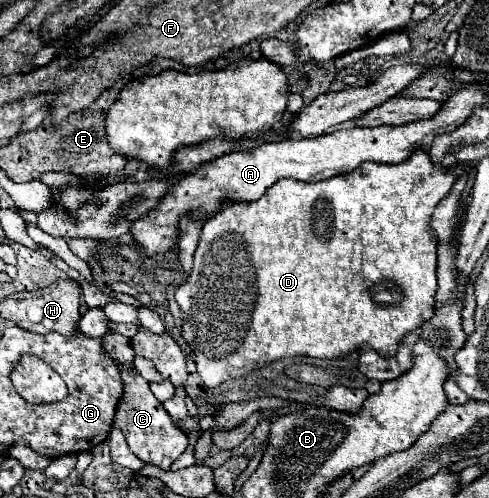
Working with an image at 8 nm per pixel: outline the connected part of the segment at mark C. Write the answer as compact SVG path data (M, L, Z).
M108 331L104 337L102 337L102 343L104 343L104 353L116 361L120 365L120 375L122 375L122 381L124 381L124 395L122 395L122 401L116 409L116 417L114 417L114 427L118 427L126 441L128 441L128 447L130 451L144 463L152 463L152 465L158 465L160 469L168 471L170 465L186 451L188 447L188 437L186 433L180 433L180 429L176 429L172 425L172 419L170 415L166 413L166 409L162 407L162 403L152 395L150 387L148 387L148 381L142 379L142 375L134 369L134 349L130 345L130 339L126 339L124 335L116 333L116 331Z

